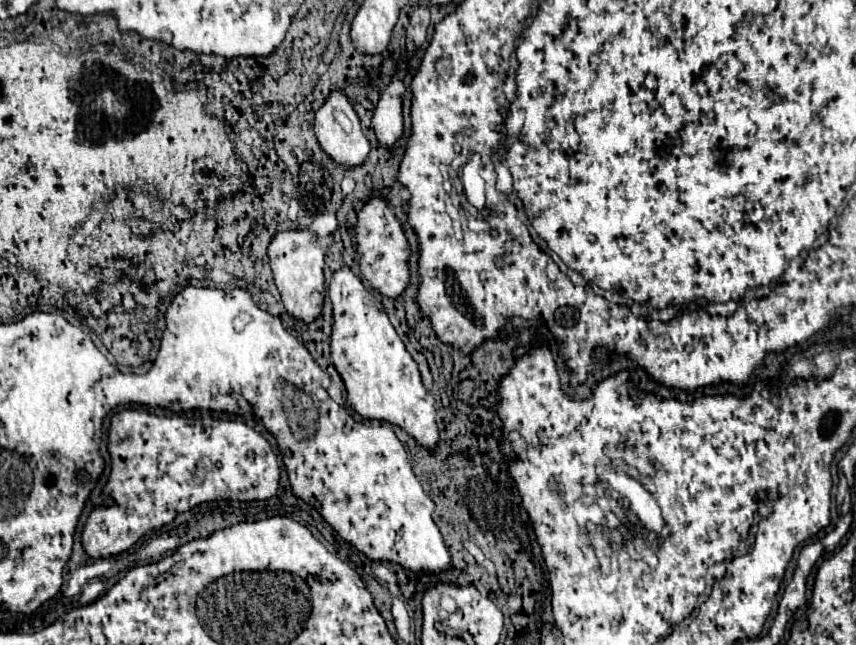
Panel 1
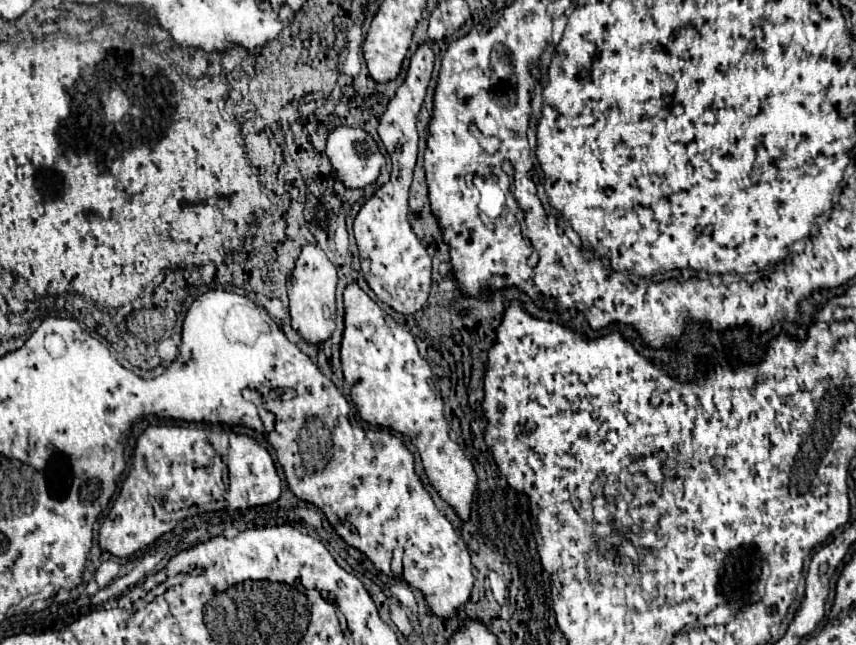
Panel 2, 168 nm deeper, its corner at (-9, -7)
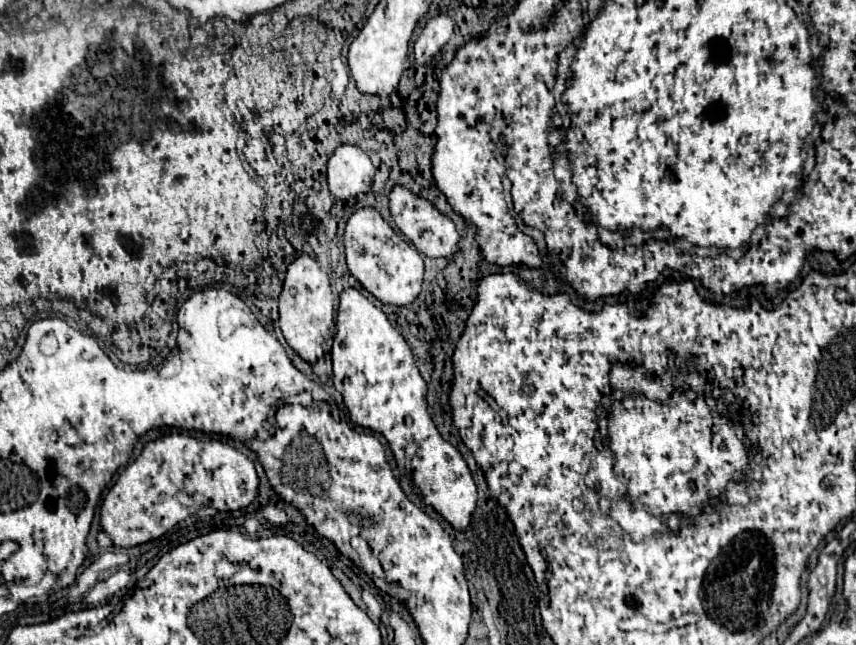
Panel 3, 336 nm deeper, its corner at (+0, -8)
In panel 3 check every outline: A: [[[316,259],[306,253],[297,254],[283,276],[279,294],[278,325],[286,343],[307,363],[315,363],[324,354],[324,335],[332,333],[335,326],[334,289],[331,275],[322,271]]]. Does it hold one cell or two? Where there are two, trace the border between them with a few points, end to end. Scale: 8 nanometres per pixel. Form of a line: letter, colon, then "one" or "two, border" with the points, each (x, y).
A: one

